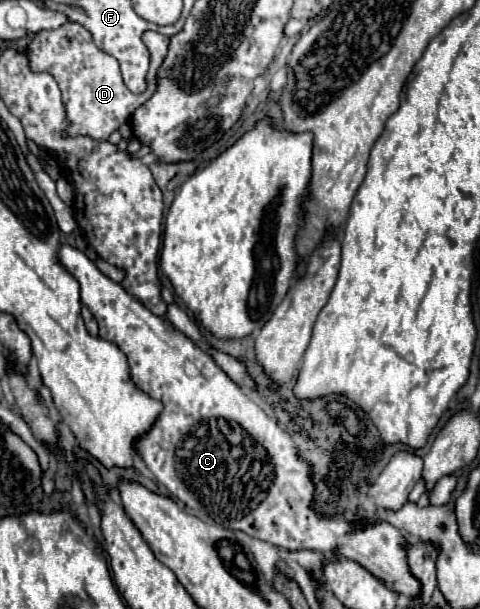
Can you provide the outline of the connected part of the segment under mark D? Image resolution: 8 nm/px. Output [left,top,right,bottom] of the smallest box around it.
[26,22,170,140]

